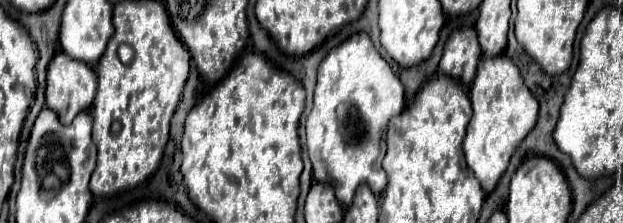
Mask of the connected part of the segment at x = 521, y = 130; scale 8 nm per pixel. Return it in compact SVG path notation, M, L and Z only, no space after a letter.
M506 55L492 59L482 59L474 83L470 85L472 119L464 137L464 155L470 171L480 181L486 193L496 189L498 179L508 167L512 153L518 149L520 141L532 131L538 117L538 101L532 97L518 67Z

